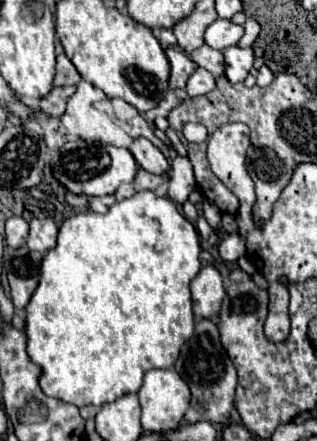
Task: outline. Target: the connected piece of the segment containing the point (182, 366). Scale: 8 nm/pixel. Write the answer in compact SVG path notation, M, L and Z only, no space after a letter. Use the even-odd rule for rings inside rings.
M199 317L195 323L195 333L193 337L185 343L181 349L181 355L175 363L175 371L183 375L191 389L191 405L185 413L187 423L197 423L197 421L209 421L209 423L227 423L231 419L231 409L233 405L233 395L237 387L237 371L221 343L219 329L211 319Z

